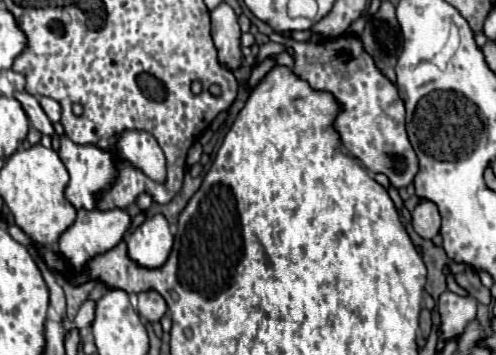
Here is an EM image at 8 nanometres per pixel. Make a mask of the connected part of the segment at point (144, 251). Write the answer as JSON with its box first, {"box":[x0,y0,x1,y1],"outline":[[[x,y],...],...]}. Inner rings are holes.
{"box":[128,214,172,268],"outline":[[[162,214],[144,220],[128,236],[128,256],[144,268],[162,266],[170,250],[172,250],[172,234]]]}

